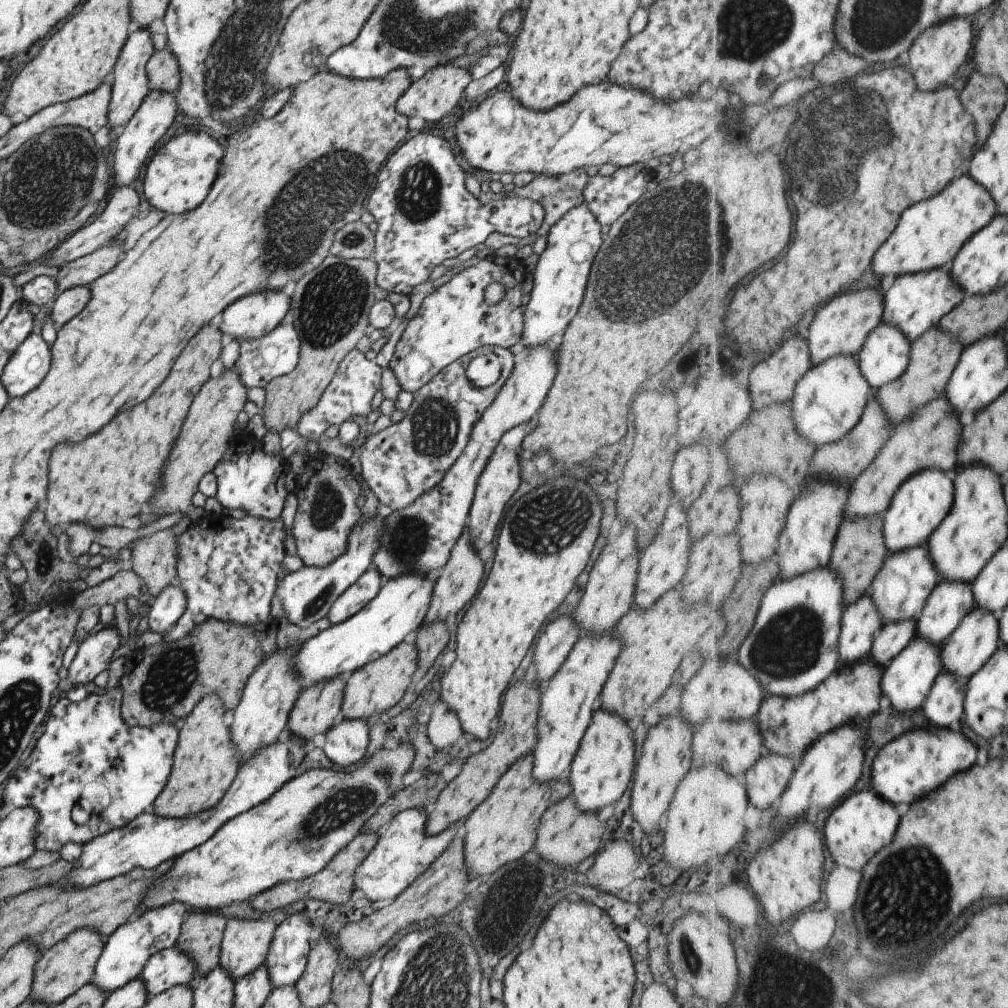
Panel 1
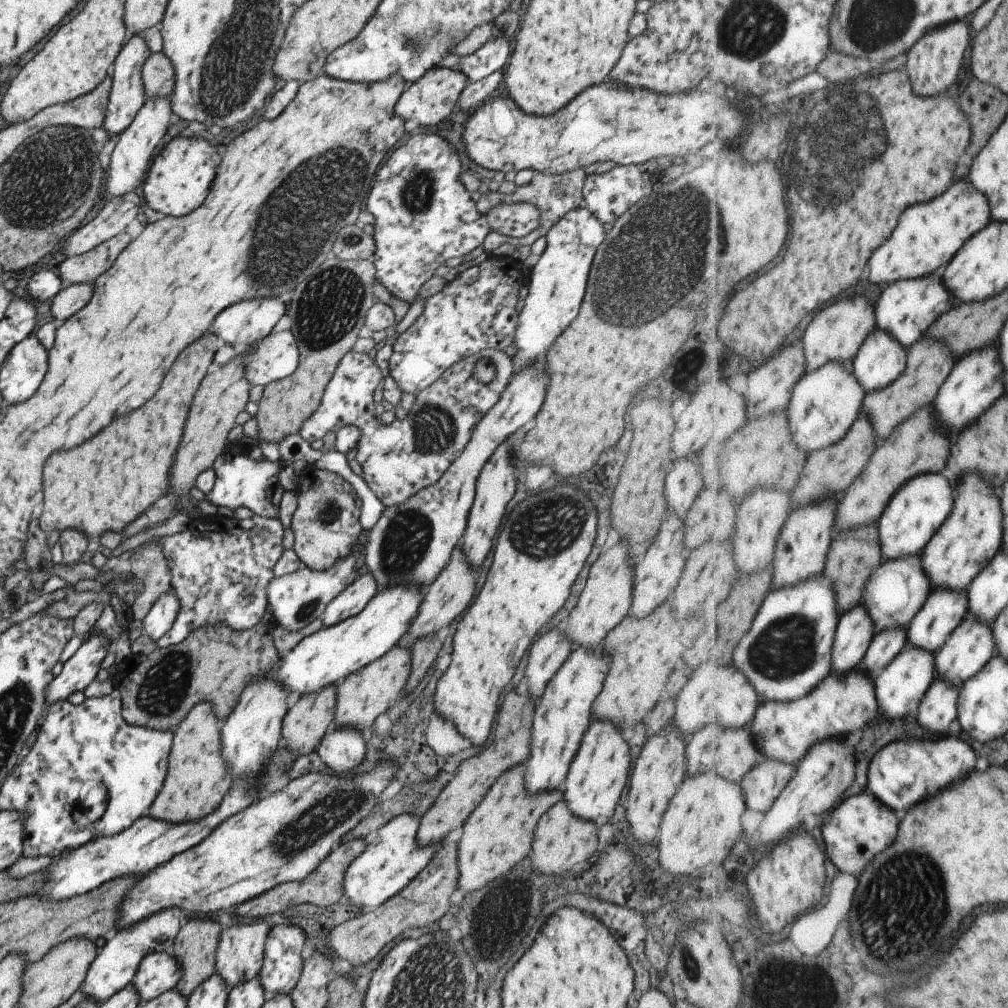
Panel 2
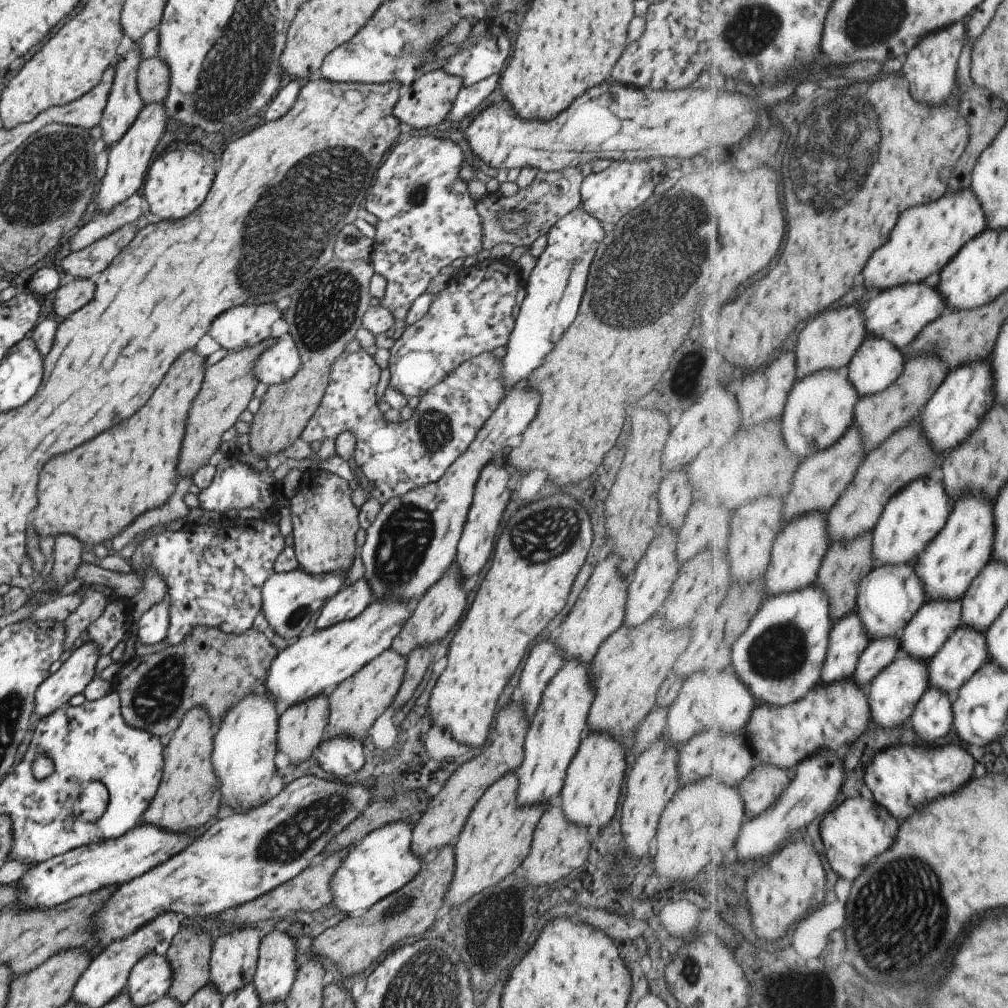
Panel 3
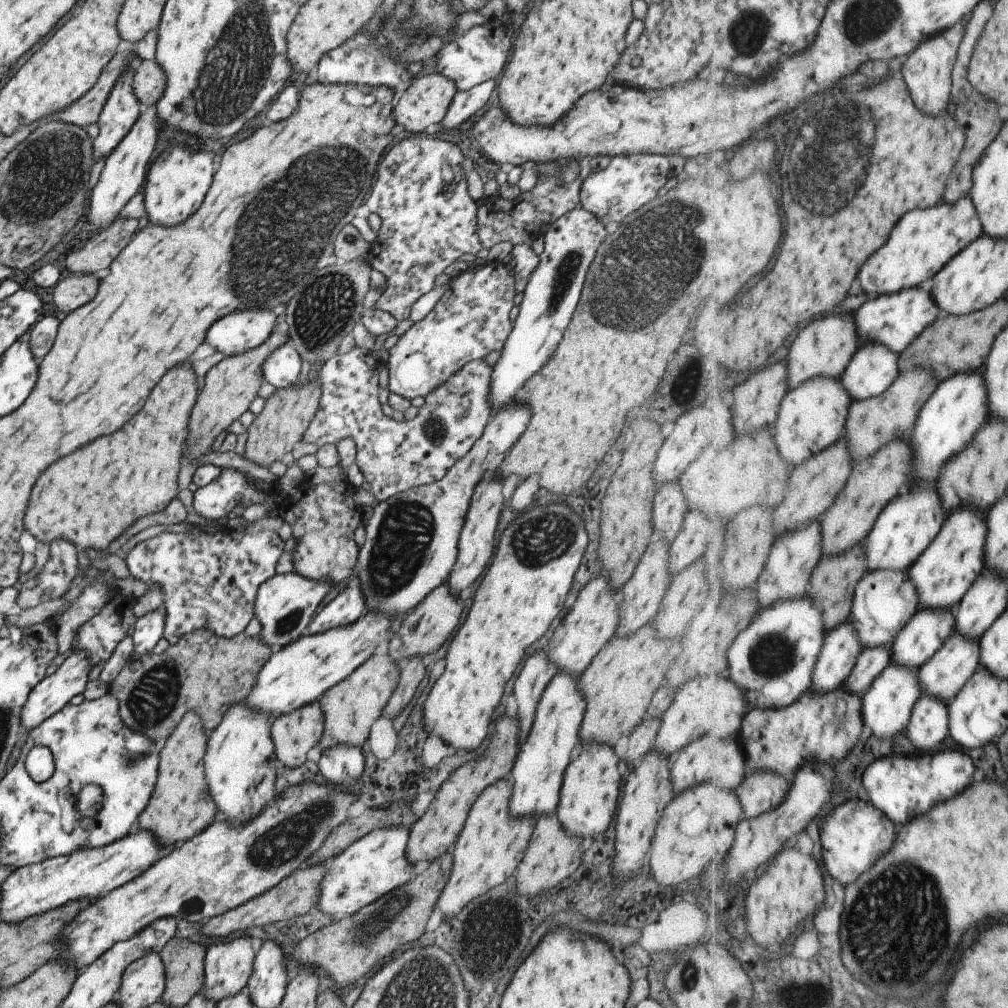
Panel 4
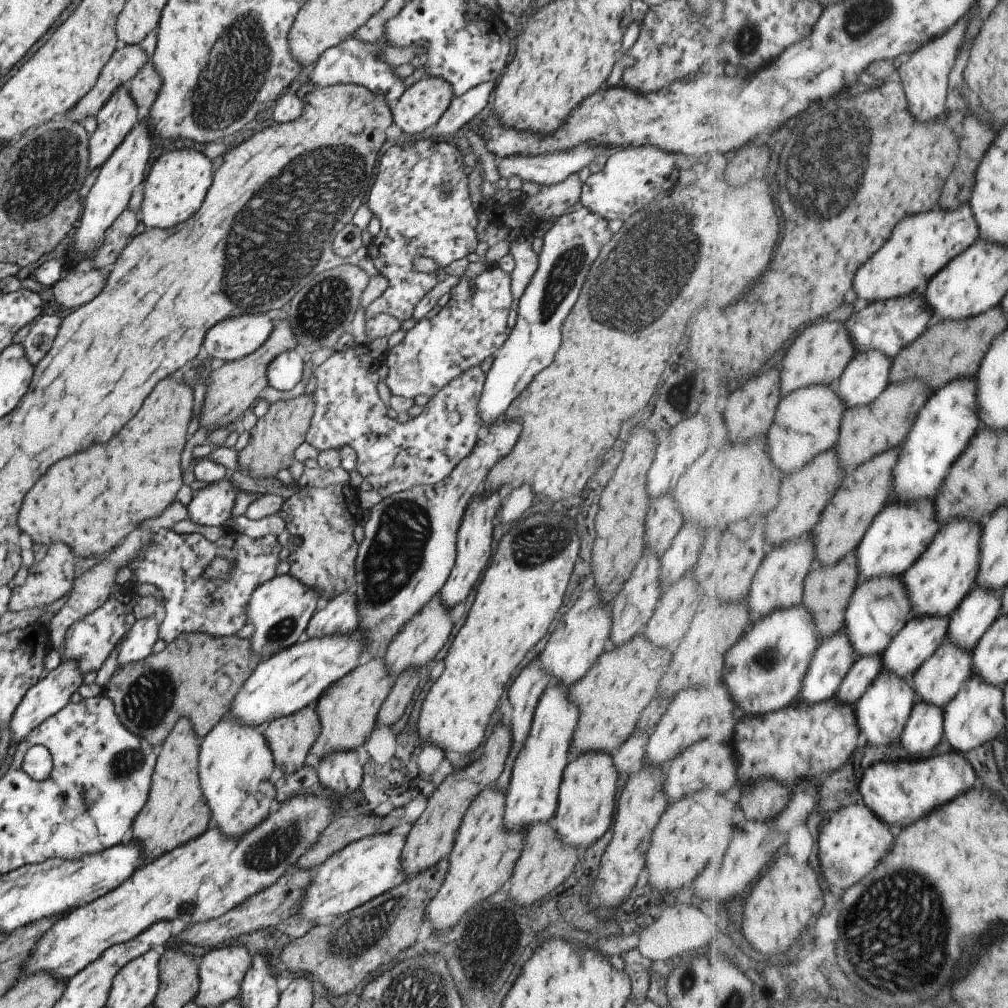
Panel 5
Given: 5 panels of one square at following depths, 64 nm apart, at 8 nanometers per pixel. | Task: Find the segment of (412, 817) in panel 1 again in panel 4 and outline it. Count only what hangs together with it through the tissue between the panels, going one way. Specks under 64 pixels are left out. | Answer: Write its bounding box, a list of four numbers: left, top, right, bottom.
[317,822,413,922]

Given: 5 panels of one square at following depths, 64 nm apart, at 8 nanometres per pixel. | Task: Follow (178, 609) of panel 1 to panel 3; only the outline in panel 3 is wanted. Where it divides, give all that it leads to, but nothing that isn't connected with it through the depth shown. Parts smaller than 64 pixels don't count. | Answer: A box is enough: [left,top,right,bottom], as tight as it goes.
[137,598,169,644]

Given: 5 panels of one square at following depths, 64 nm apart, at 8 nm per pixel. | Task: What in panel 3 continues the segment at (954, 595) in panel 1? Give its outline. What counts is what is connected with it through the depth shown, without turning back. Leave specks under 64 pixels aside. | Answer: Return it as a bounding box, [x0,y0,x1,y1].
[899,600,963,661]

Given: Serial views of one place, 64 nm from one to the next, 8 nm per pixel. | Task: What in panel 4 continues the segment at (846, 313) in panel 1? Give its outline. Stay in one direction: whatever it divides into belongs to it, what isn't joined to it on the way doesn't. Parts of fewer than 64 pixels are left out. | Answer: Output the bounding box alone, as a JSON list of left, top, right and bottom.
[789,312,861,389]

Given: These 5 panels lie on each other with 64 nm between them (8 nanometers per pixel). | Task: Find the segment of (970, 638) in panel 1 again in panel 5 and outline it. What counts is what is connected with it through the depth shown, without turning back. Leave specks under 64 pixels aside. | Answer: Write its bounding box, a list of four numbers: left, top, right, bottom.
[911,639,975,708]

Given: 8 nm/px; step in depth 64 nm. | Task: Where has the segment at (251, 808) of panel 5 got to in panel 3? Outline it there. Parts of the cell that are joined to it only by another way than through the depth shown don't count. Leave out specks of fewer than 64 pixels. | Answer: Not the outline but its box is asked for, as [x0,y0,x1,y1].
[210,687,277,810]

